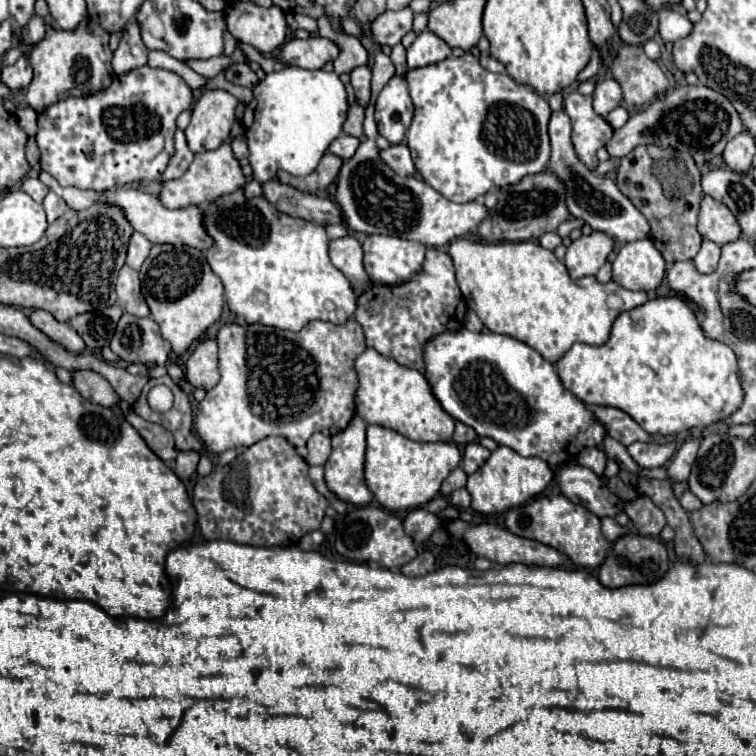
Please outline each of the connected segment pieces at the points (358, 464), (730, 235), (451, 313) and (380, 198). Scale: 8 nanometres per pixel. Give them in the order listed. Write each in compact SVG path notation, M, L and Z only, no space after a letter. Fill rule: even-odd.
M354 416L346 430L332 436L332 454L324 466L328 488L344 502L366 506L372 502L374 494L368 490L364 480L364 454L366 454L366 422L360 416Z
M704 196L700 214L698 214L698 232L702 238L708 238L716 244L728 244L742 236L742 230L734 218L734 214L722 206L722 202Z
M428 248L420 270L404 284L372 284L366 292L362 292L358 296L358 310L354 318L364 330L366 346L376 348L382 356L392 358L404 368L414 368L424 374L426 344L438 334L460 330L466 320L466 310L466 302L456 284L452 258L444 250Z
M370 138L358 146L356 154L348 162L344 162L338 176L336 202L340 204L350 230L398 236L428 246L444 246L454 238L462 238L474 232L478 224L490 216L490 210L478 200L456 204L438 194L420 178L400 178L378 158L376 142Z

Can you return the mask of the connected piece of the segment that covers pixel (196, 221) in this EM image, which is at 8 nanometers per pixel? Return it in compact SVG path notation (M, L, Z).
M40 172L38 176L50 190L58 192L66 204L74 210L84 210L86 206L92 206L94 202L106 202L106 204L118 204L126 210L126 218L130 218L130 224L136 232L142 232L152 244L186 244L186 246L194 246L198 250L208 250L210 246L214 246L214 240L212 236L206 232L204 228L204 214L202 214L202 208L200 206L188 206L188 208L178 208L178 210L170 210L166 208L158 196L154 194L146 194L146 192L140 192L138 188L132 188L132 186L126 186L126 188L118 188L114 192L94 192L94 190L74 190L74 188L60 188L58 182L46 174L46 172Z

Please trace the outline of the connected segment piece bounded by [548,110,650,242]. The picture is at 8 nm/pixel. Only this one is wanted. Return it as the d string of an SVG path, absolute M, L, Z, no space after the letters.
M564 110L552 112L550 118L550 142L552 142L552 158L550 158L550 172L556 172L566 182L566 204L574 218L582 218L592 230L604 232L620 242L632 242L650 236L650 224L642 216L642 212L618 190L616 182L606 176L592 174L576 156L572 140L570 140L570 118Z

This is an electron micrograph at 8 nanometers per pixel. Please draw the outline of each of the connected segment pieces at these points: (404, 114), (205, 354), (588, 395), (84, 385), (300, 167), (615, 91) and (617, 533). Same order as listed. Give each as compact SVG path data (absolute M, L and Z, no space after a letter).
M392 76L376 98L376 124L380 136L390 144L400 144L412 122L414 104L404 76Z
M202 340L186 362L186 380L194 388L210 390L216 386L218 378L218 344L216 340Z
M654 298L642 306L618 314L608 342L600 346L574 344L558 362L556 372L566 390L590 406L614 406L632 416L650 434L680 434L690 428L704 428L730 416L742 402L736 356L730 346L708 340L692 308L676 298Z
M74 370L72 372L74 388L90 402L98 402L102 406L114 406L118 402L118 394L112 390L110 382L92 370Z
M290 66L266 74L254 88L254 100L246 106L242 118L254 178L264 184L276 176L276 170L286 170L294 176L314 172L330 142L340 136L346 114L348 98L336 72Z
M610 78L610 80L600 80L596 82L594 88L594 110L600 116L606 116L610 110L614 110L622 100L622 90L620 84Z
M604 518L604 520L602 520L602 534L604 534L604 538L606 538L608 542L614 542L616 538L620 538L622 532L624 532L624 530L616 524L614 518Z

